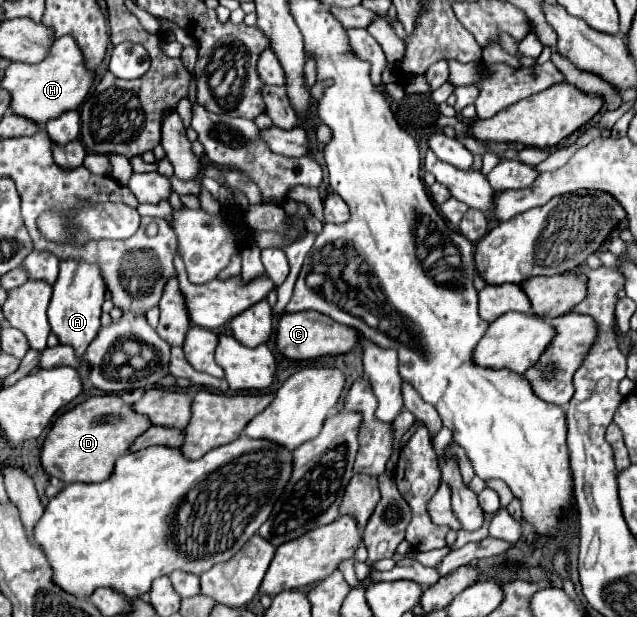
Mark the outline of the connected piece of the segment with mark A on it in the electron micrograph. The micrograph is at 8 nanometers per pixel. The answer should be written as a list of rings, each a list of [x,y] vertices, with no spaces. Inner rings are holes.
[[[62,260],[60,262],[60,274],[54,284],[54,296],[48,306],[48,322],[52,328],[52,334],[56,334],[60,344],[72,346],[76,352],[76,358],[80,360],[78,374],[82,382],[88,380],[88,362],[84,360],[86,348],[90,342],[96,338],[100,332],[100,312],[102,312],[102,302],[104,302],[106,286],[104,280],[96,268],[96,264],[86,264],[86,262],[76,262],[76,260]]]

